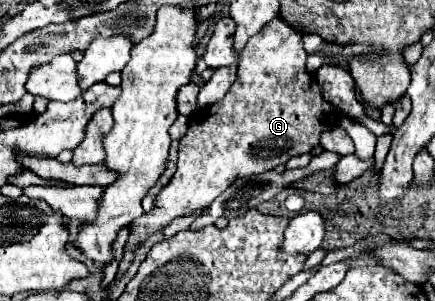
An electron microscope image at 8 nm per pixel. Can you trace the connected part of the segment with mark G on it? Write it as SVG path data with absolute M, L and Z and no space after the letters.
M276 17L264 25L256 37L250 37L230 91L212 107L190 115L190 127L180 139L178 169L170 183L158 193L156 207L132 223L126 253L118 277L132 261L132 249L148 233L166 227L174 217L188 215L208 207L220 197L236 177L248 177L286 165L294 155L310 153L320 145L320 135L338 127L334 107L322 97L316 79L306 69L308 54L303 48L302 33Z

